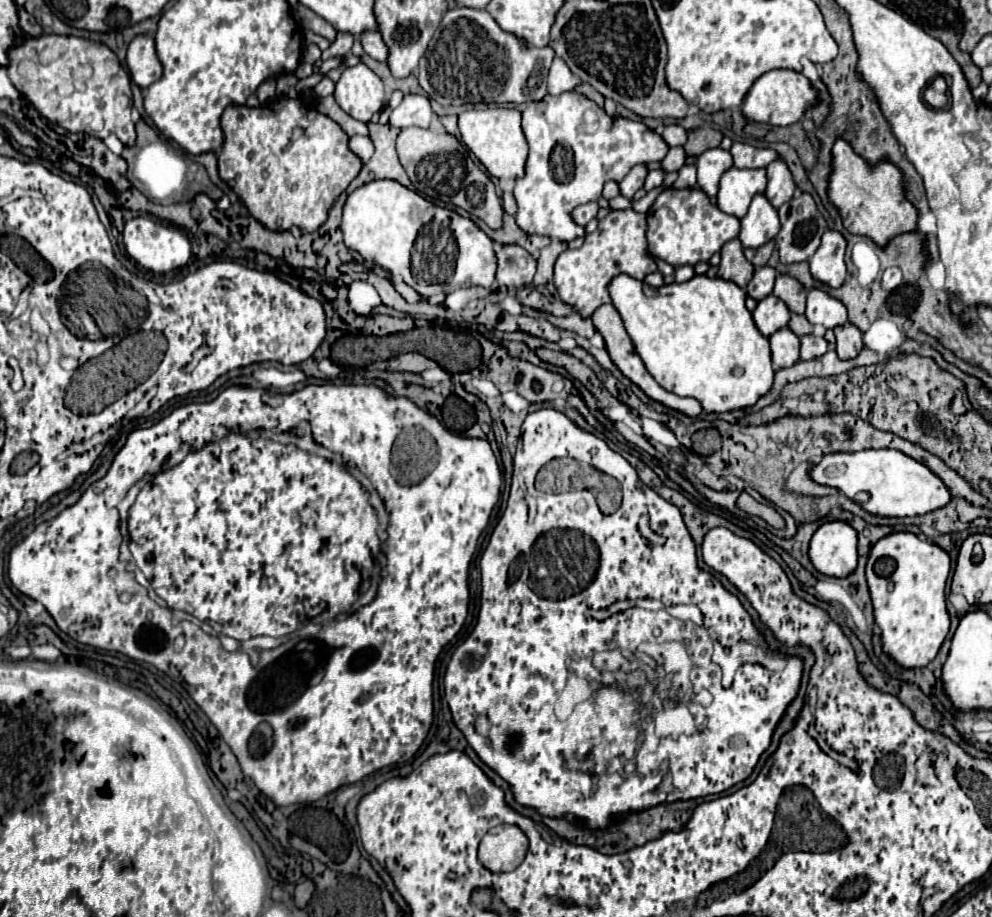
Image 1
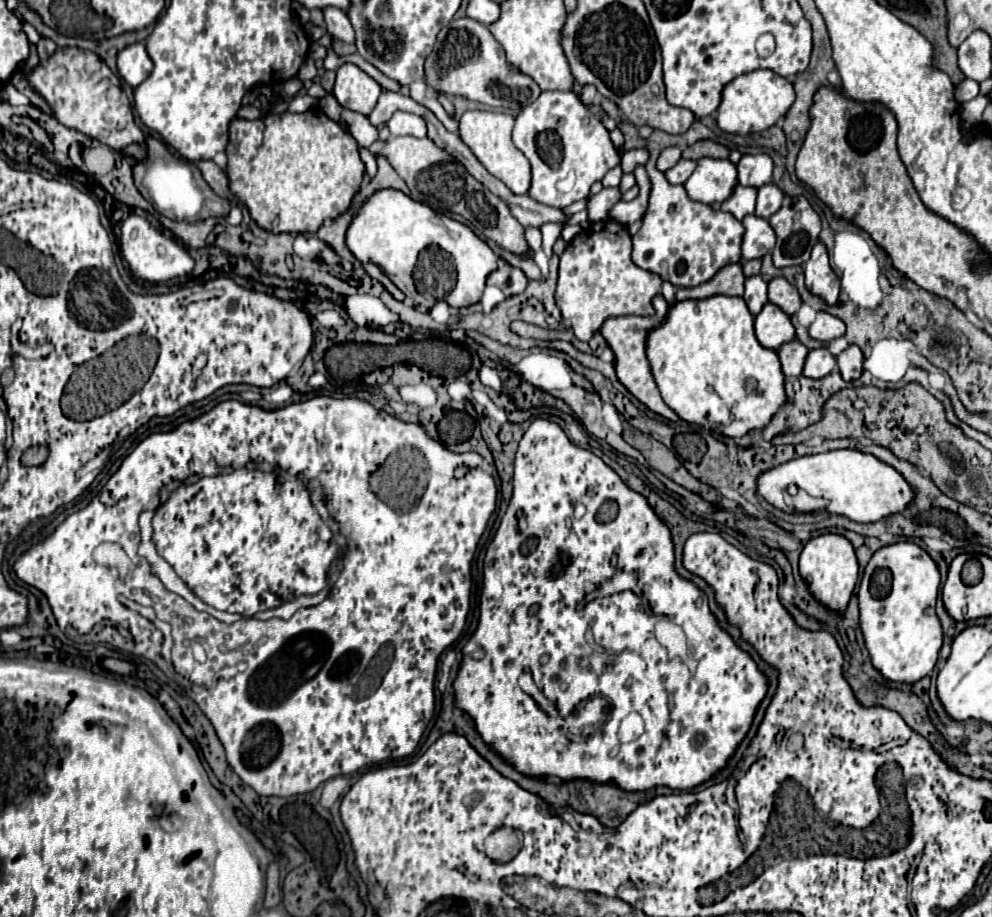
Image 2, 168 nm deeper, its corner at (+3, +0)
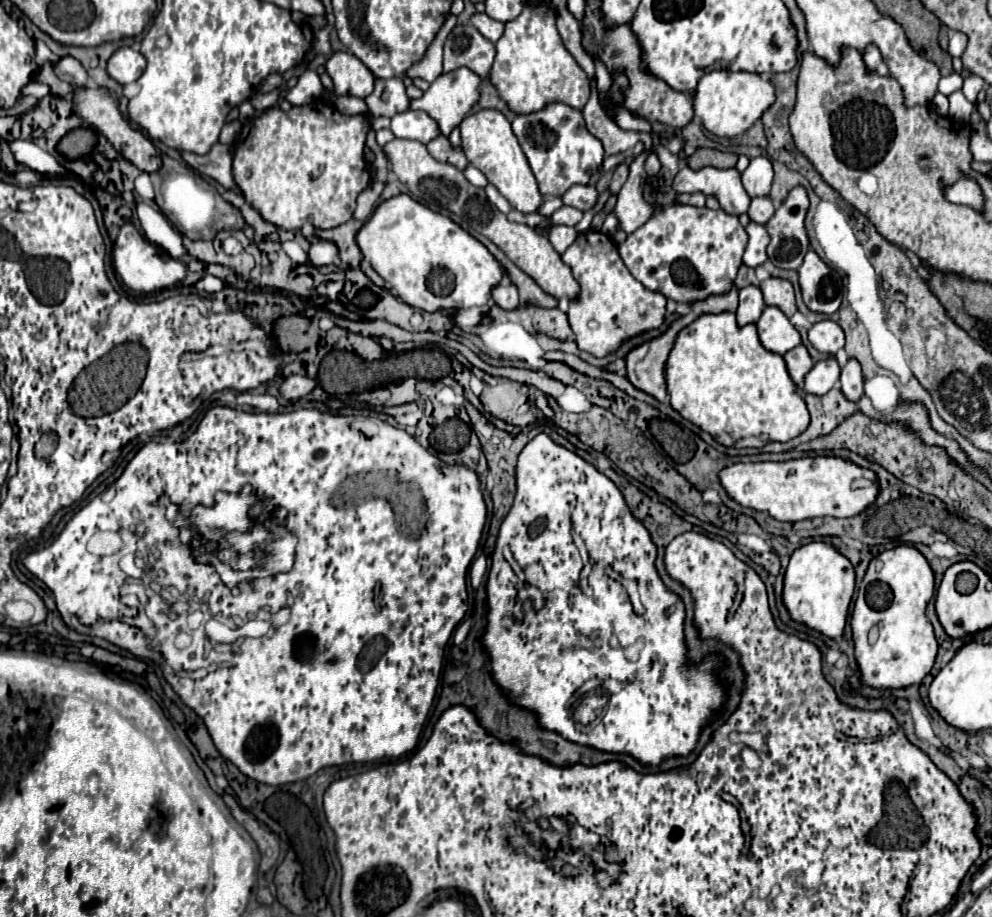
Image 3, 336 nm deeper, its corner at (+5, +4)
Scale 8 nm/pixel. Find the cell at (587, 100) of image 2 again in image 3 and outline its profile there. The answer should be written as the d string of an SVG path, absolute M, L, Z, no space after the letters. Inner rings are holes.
M546 2L524 6L518 18L506 22L502 38L496 42L496 60L490 82L516 114L542 110L548 102L564 102L572 108L584 108L590 98L590 82L584 70L562 44L556 28L556 12Z

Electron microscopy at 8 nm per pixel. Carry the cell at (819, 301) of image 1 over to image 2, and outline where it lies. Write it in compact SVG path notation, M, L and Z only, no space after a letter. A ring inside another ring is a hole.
M818 312L814 324L810 326L810 338L828 344L828 342L844 336L844 330L846 330L846 326L840 318L836 318L828 312Z

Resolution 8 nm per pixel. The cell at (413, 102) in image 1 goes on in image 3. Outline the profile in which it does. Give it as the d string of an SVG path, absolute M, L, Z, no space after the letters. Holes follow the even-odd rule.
M406 110L392 118L390 130L396 138L408 138L418 140L422 144L428 144L432 138L440 134L436 122L424 114L424 110Z

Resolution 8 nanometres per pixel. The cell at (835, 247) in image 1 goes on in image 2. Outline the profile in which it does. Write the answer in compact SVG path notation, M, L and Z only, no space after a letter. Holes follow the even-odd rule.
M818 242L812 248L810 260L804 264L804 276L806 276L806 288L824 300L824 304L834 306L838 302L840 294L840 278L834 274L834 270L828 264L828 252L822 242Z

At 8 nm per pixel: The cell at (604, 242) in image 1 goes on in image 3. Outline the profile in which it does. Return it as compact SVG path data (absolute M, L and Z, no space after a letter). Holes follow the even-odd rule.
M596 230L578 234L574 244L562 254L562 262L572 270L574 280L580 284L580 294L570 300L566 312L580 350L594 356L606 356L614 352L622 340L662 324L666 314L666 296L648 290L628 272L610 234Z

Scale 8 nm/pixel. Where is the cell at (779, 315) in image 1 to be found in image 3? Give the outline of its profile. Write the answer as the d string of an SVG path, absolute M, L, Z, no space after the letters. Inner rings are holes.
M766 306L756 326L762 346L774 354L786 354L788 350L800 344L798 330L790 324L786 314L776 306Z

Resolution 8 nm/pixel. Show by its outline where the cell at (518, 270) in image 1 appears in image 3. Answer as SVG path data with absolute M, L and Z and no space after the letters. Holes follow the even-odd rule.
M504 276L504 280L492 288L492 298L498 306L512 310L512 306L518 306L518 288L508 276Z

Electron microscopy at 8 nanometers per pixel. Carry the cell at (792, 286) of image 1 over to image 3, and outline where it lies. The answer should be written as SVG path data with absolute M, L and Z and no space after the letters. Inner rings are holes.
M768 278L760 284L760 290L764 294L764 302L768 306L778 306L786 316L792 316L796 312L796 300L794 300L794 288L788 280L782 278Z

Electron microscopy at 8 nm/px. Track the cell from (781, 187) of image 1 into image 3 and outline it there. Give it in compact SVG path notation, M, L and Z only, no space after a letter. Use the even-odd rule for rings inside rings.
M756 196L756 198L752 198L750 208L748 208L748 216L750 216L752 222L766 224L772 214L774 214L774 206L772 206L772 200L768 196Z

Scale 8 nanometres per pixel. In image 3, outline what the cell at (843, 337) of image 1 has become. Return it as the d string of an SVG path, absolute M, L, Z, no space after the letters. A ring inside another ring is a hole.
M850 358L840 372L840 390L848 400L858 400L864 394L864 376L856 358Z

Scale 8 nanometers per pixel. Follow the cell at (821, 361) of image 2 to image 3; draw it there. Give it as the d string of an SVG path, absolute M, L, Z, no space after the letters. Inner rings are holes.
M834 358L820 360L812 366L812 370L804 378L806 392L818 394L818 396L826 394L830 388L834 388L838 384L838 376L840 376L840 366Z

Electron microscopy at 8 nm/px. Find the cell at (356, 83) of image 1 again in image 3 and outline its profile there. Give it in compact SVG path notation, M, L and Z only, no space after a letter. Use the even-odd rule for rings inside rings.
M334 52L326 62L326 70L334 82L334 92L338 96L368 98L374 90L372 72L348 52Z

